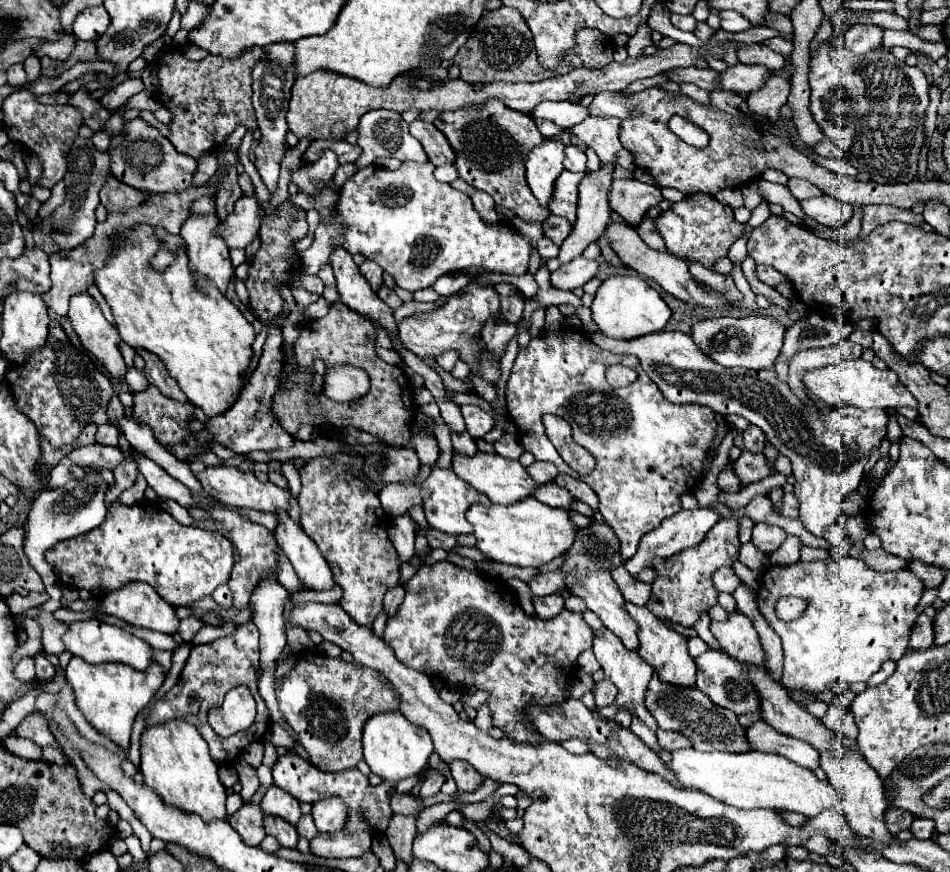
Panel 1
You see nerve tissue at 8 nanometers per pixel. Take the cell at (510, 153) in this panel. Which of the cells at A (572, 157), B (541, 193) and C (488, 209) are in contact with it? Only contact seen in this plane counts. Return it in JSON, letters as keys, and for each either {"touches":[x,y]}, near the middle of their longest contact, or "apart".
{"A":"apart","B":{"touches":[525,178]},"C":{"touches":[488,194]}}

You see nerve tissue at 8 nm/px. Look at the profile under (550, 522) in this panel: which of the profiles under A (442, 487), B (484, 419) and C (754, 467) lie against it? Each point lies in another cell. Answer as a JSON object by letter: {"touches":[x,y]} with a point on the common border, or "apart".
{"A":{"touches":[467,517]},"B":"apart","C":"apart"}

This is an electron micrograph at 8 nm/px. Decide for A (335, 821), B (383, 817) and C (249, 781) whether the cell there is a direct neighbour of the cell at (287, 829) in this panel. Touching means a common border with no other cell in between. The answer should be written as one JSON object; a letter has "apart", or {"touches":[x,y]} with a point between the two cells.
{"A":"apart","B":"apart","C":"apart"}

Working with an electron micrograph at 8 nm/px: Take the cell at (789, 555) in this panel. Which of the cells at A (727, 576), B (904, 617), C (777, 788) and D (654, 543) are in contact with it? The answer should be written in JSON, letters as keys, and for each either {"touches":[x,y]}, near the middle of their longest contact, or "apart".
{"A":"apart","B":{"touches":[785,564]},"C":"apart","D":"apart"}

